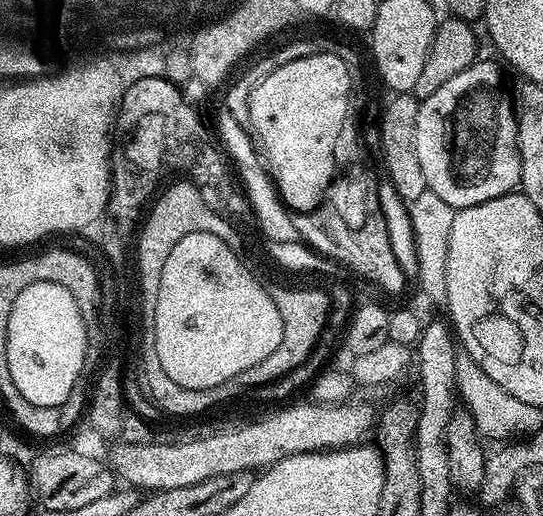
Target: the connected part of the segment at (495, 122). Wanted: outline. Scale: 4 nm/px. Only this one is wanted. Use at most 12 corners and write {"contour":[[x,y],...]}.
{"contour":[[478,59],[419,104],[415,155],[454,211],[521,184],[517,110]]}

